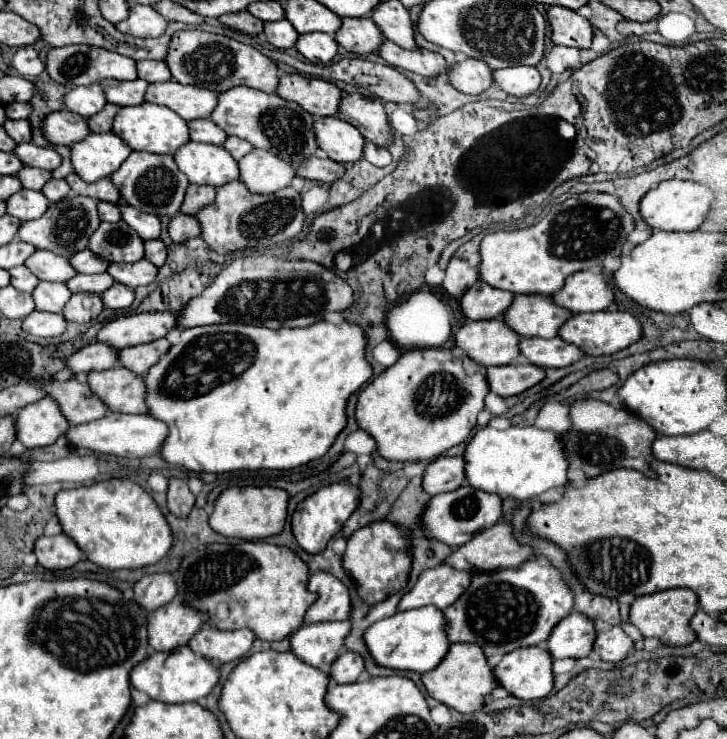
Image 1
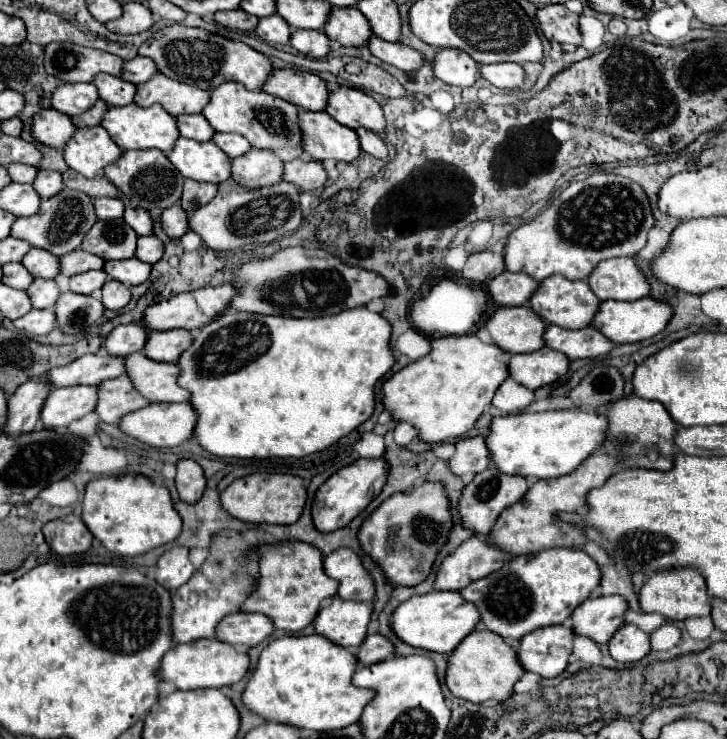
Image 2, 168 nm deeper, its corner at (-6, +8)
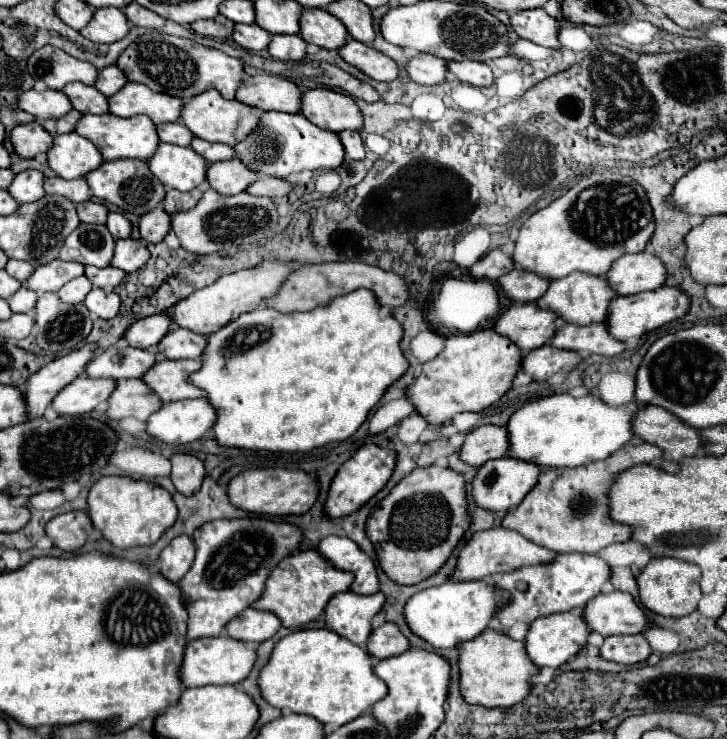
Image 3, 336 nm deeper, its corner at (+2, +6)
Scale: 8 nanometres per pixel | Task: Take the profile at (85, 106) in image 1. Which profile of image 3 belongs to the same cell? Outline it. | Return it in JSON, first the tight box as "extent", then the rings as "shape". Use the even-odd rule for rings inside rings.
{"extent":[18,89,72,123],"shape":[[[34,89],[20,93],[18,107],[22,111],[34,115],[38,123],[42,123],[46,119],[58,119],[72,109],[68,97],[62,91],[52,91],[52,89],[46,89],[42,93],[34,91]]]}

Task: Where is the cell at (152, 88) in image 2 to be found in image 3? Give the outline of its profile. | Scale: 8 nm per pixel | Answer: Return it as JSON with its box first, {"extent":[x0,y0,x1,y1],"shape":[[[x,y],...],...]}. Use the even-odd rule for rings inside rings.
{"extent":[108,83,182,125],"shape":[[[126,83],[116,95],[108,97],[108,113],[116,117],[148,115],[156,125],[178,121],[182,111],[182,99],[164,93],[154,93],[140,83]]]}

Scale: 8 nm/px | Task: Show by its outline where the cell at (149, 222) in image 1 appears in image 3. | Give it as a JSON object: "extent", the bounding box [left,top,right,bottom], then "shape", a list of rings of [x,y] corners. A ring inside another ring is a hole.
{"extent":[106,213,132,239],"shape":[[[110,213],[106,219],[106,227],[112,235],[116,235],[116,239],[126,239],[132,233],[132,225],[122,213]]]}

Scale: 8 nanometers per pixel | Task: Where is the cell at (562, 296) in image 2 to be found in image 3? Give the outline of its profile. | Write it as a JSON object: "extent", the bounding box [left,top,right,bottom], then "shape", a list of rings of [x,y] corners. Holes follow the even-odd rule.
{"extent":[538,273,616,325],"shape":[[[570,273],[568,277],[550,281],[550,289],[538,299],[538,305],[558,313],[558,317],[566,323],[588,325],[588,323],[606,321],[608,307],[610,307],[610,301],[614,297],[616,297],[616,291],[612,291],[612,287],[608,285],[608,281],[604,277],[584,275],[584,273]]]}

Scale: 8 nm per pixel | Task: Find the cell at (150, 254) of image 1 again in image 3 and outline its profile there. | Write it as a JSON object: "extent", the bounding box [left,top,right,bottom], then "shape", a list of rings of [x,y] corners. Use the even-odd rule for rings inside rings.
{"extent":[112,239,150,273],"shape":[[[118,239],[114,247],[114,257],[112,257],[112,267],[122,269],[126,273],[134,273],[140,267],[146,265],[150,259],[150,251],[146,249],[144,241],[136,239]]]}

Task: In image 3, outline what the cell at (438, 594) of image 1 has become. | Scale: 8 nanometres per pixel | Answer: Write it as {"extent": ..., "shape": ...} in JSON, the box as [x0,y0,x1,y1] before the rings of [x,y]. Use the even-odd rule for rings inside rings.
{"extent":[452,527,556,581],"shape":[[[494,527],[488,531],[478,531],[472,535],[472,539],[466,543],[458,557],[458,565],[452,573],[458,581],[474,581],[474,579],[488,579],[494,573],[510,573],[524,565],[536,565],[536,563],[548,563],[548,559],[554,559],[556,551],[544,549],[520,533],[506,529],[506,527]]]}

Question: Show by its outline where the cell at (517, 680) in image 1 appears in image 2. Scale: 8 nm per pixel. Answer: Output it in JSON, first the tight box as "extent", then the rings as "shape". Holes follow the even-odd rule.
{"extent":[516,625,574,679],"shape":[[[564,625],[536,629],[520,639],[520,647],[516,651],[518,661],[526,671],[536,673],[542,679],[554,679],[568,665],[572,639],[574,633]]]}

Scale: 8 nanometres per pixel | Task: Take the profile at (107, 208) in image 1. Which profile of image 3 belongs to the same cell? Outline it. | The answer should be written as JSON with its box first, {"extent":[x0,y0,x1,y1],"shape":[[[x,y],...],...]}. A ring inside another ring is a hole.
{"extent":[76,201,108,223],"shape":[[[84,201],[76,205],[76,211],[82,223],[104,223],[108,215],[108,209],[98,201]]]}

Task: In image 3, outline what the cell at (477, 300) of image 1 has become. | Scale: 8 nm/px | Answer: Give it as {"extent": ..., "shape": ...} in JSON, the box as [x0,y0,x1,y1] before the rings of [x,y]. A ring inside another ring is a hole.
{"extent":[498,269,550,303],"shape":[[[512,269],[508,275],[500,277],[498,283],[512,301],[534,303],[548,291],[550,279],[544,279],[540,275],[532,275],[532,271]]]}

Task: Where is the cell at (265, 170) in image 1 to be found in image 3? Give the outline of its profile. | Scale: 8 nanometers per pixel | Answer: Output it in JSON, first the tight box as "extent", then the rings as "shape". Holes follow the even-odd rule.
{"extent":[206,157,258,195],"shape":[[[236,157],[208,165],[208,175],[206,175],[208,185],[220,195],[236,195],[256,179],[258,175],[250,171],[246,165],[242,165],[240,159]]]}

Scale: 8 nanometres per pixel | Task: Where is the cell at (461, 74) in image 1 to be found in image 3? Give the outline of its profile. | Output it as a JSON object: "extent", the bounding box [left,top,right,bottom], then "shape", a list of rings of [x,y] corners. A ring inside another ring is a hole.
{"extent":[406,53,446,85],"shape":[[[416,53],[406,65],[408,77],[418,85],[438,85],[446,81],[446,61],[434,55]]]}

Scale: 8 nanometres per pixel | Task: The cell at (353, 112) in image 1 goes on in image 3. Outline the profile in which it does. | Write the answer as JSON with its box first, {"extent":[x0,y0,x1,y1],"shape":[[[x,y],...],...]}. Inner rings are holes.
{"extent":[300,87,362,133],"shape":[[[326,87],[306,91],[302,95],[300,113],[316,127],[322,127],[334,133],[340,133],[346,129],[356,131],[362,127],[362,113],[354,103],[354,99]]]}

